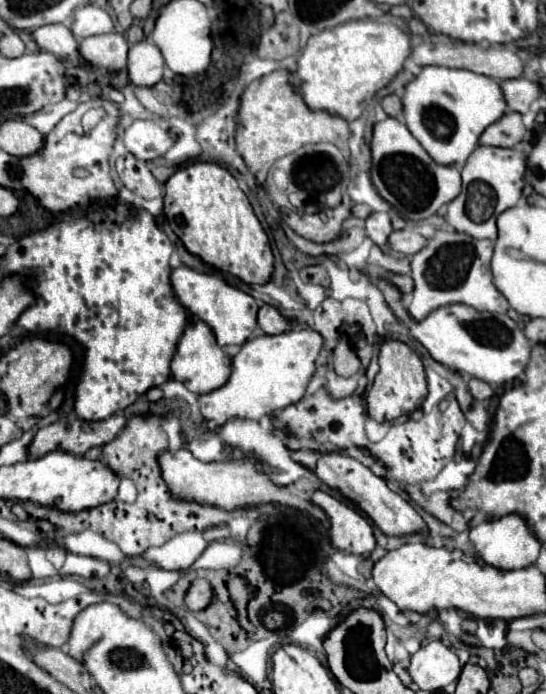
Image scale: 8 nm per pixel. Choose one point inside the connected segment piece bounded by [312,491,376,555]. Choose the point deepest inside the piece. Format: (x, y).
(351, 531)

